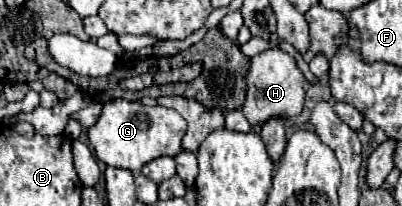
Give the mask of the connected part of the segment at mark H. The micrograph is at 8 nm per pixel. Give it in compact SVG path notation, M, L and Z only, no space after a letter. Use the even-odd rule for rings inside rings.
M268 48L250 60L250 72L246 76L246 102L242 114L250 124L262 124L270 118L298 116L304 108L304 76L298 70L294 58L282 50Z

